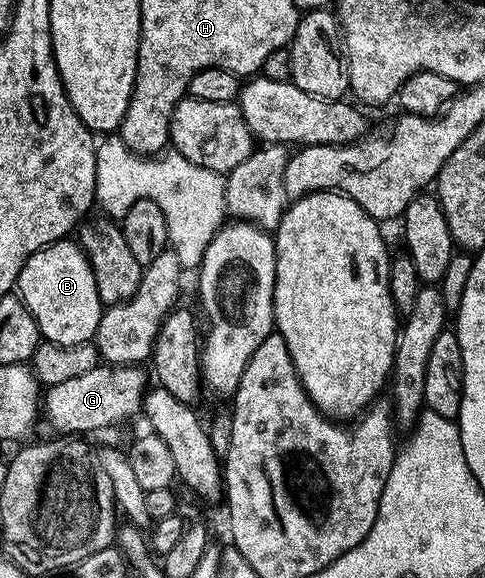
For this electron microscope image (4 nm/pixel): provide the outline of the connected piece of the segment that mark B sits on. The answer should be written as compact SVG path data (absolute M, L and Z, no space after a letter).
M77 240L53 241L48 247L33 253L28 259L28 263L24 263L24 267L20 271L16 292L28 307L28 311L32 311L38 332L45 340L57 345L79 345L97 338L104 306L96 291L96 279L86 258L86 252L83 251Z

